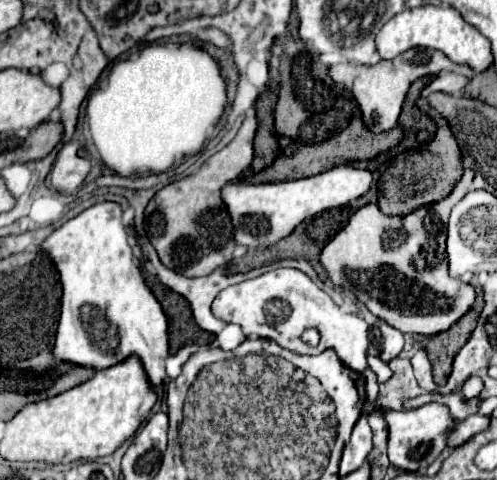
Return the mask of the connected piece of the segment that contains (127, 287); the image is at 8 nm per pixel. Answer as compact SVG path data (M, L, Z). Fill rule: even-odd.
M112 201L96 203L60 225L40 247L56 263L62 281L62 307L54 345L56 359L104 369L128 355L140 355L148 379L158 387L166 379L168 321L128 245L122 207Z

